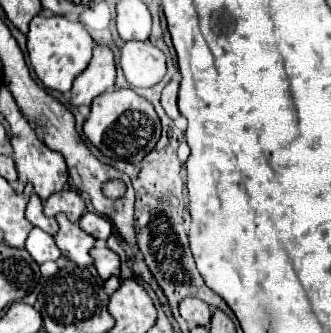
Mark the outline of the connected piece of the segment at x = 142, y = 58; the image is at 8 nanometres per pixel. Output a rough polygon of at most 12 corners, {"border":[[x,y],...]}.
{"border":[[125,42],[119,64],[133,88],[165,76],[151,42]]}

